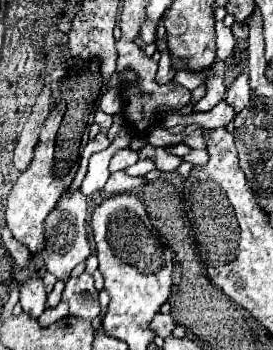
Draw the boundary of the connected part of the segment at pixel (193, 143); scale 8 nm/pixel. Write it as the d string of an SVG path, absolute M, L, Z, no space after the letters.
M196 129L196 131L192 131L192 133L184 139L184 143L186 143L190 149L206 149L206 143L202 143L202 135L204 135L204 131L202 131L202 129Z

